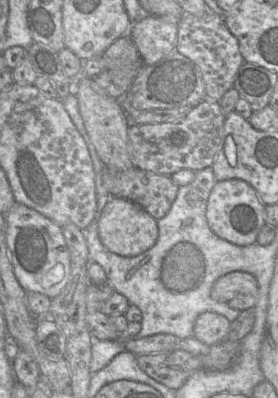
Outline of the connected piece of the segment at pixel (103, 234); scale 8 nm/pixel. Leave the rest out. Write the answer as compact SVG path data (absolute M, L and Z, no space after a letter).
M111 197L101 212L98 234L102 244L109 251L125 257L138 256L155 244L158 238L157 220L134 202Z

